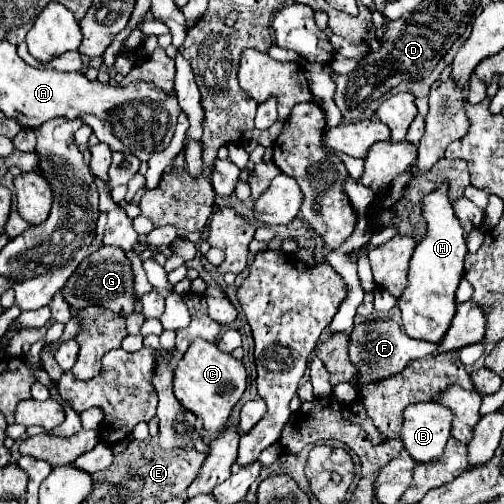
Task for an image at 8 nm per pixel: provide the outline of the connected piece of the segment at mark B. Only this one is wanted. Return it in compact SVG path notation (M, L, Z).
M437 402L411 404L403 412L401 442L415 462L437 460L451 438L451 410Z

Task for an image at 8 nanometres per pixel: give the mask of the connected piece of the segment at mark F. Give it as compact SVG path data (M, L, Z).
M369 320L363 324L355 324L353 332L349 334L349 358L351 364L355 364L355 380L353 386L357 392L361 392L367 384L385 380L389 376L399 374L407 362L423 358L435 350L435 344L423 342L423 340L409 340L409 336L399 328L397 322L393 320Z

